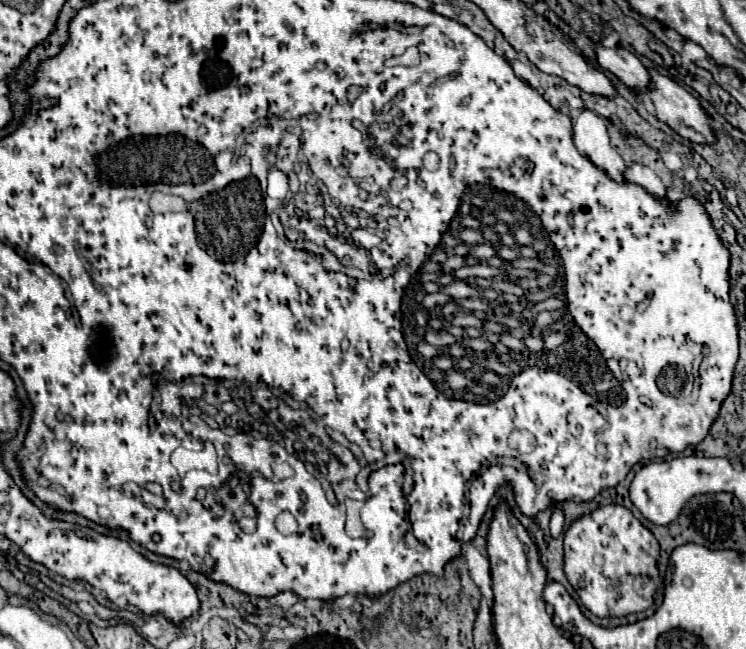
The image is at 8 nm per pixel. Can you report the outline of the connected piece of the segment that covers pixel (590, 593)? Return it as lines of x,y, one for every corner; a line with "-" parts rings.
606,504
590,514
574,520
564,534
564,572
570,584
576,588
582,604
596,616
626,616
632,612
642,612
652,606
652,600
636,594
634,580
638,574
648,574
652,580
658,578
658,556
660,546
654,534
642,526
642,522
620,504

